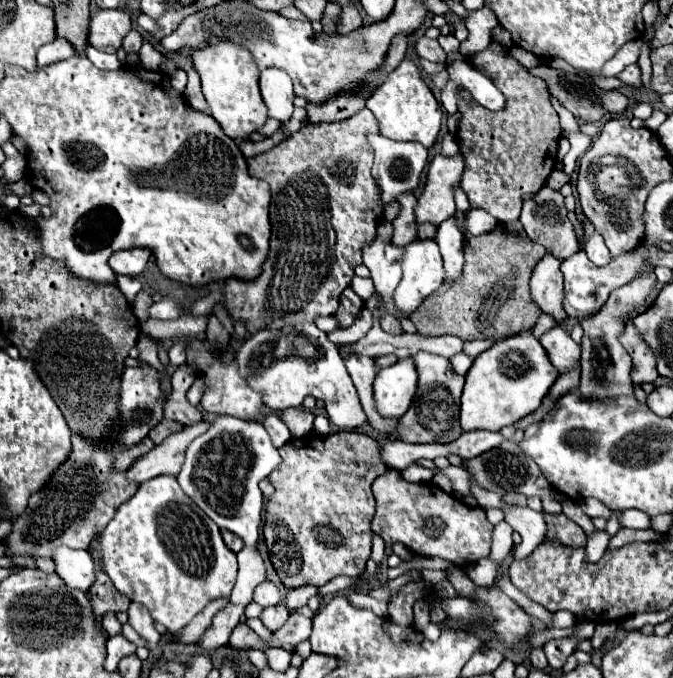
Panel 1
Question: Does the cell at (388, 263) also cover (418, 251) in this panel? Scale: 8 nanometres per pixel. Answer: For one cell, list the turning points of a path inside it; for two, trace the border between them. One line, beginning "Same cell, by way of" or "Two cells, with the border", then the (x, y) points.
Two cells, with the border (405, 246), (402, 261), (403, 275), (400, 283), (398, 283), (398, 288), (394, 291), (393, 300), (398, 311), (404, 317), (410, 318)

